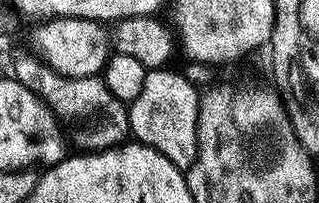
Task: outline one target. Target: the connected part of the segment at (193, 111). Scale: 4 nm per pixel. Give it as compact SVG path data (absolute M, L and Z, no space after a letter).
M148 70L141 93L129 103L130 134L146 147L157 149L180 171L186 173L199 155L199 100L201 91L191 84L182 70Z

